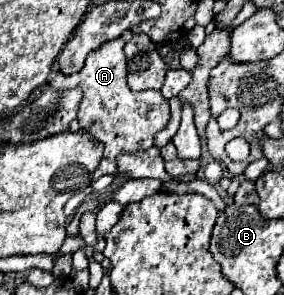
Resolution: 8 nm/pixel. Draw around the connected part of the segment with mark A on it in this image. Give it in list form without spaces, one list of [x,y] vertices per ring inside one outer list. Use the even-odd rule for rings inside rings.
[[[112,39],[104,43],[98,51],[88,55],[82,71],[80,71],[80,89],[82,101],[78,107],[78,123],[84,131],[88,131],[96,141],[104,143],[104,157],[94,171],[94,179],[102,175],[118,175],[118,157],[122,153],[138,153],[146,151],[154,145],[154,135],[168,125],[170,109],[168,99],[156,89],[146,89],[134,93],[126,83],[126,62],[124,57],[124,39]]]

